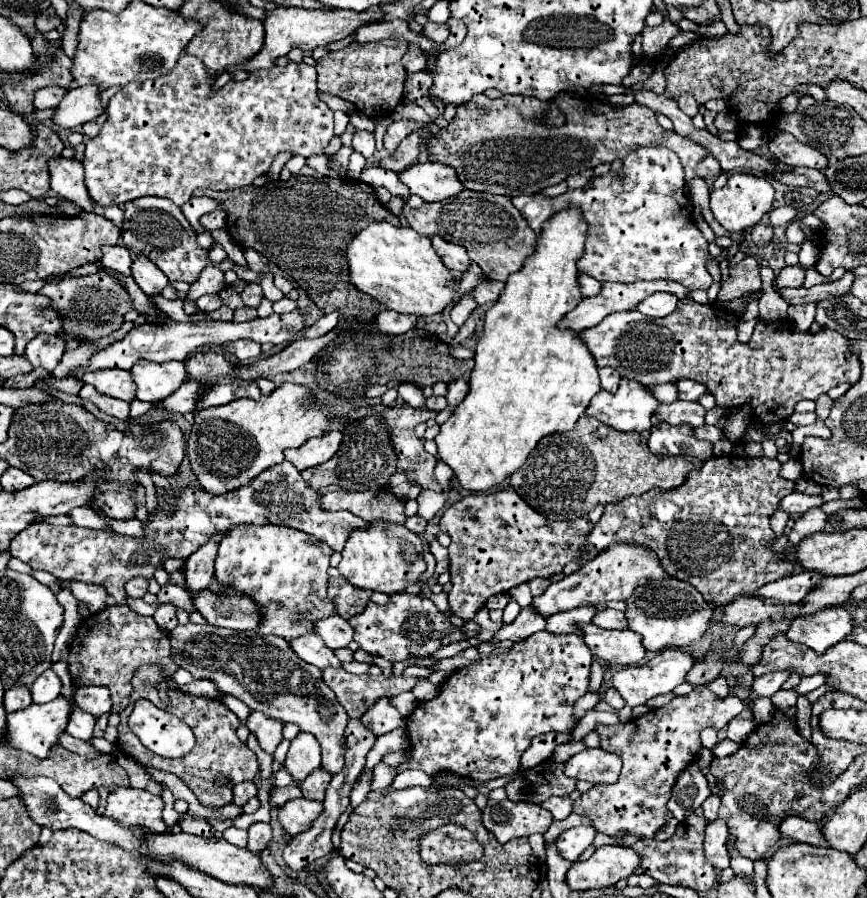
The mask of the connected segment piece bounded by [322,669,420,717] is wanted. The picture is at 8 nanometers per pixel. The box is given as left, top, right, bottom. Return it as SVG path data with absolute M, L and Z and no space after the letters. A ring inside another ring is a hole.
M324 669L322 679L336 693L338 703L346 709L350 717L362 717L376 699L412 691L420 681L418 677L402 675L390 675L388 679L384 675L352 675L344 669Z

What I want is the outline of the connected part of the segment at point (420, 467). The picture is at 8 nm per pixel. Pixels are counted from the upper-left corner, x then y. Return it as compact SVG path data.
M406 403L396 405L396 407L382 407L382 405L380 405L380 407L370 407L370 409L376 411L376 413L380 413L380 415L384 417L388 429L390 429L390 437L392 437L392 443L394 443L396 453L398 453L398 463L396 463L398 469L396 469L396 471L408 471L412 483L418 483L418 485L422 485L424 489L440 491L442 487L438 485L438 481L436 481L434 475L432 475L434 465L436 465L436 459L424 449L422 439L418 439L418 437L414 435L414 427L416 427L418 423L424 423L424 421L436 417L436 411L430 411L430 409L426 409L426 407L414 409L414 407L406 405Z

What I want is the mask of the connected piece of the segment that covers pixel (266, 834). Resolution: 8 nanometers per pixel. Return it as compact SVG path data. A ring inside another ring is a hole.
M254 823L254 825L250 825L250 829L248 829L248 847L250 847L250 851L262 851L262 849L266 849L266 843L272 839L272 829L270 829L270 825L268 823Z

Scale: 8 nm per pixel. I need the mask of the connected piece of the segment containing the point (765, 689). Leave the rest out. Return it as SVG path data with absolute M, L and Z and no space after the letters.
M784 669L784 671L770 671L764 677L754 679L748 703L752 703L752 699L756 699L756 695L758 697L772 697L782 687L782 683L790 677L790 673L792 671L788 671L788 669Z

